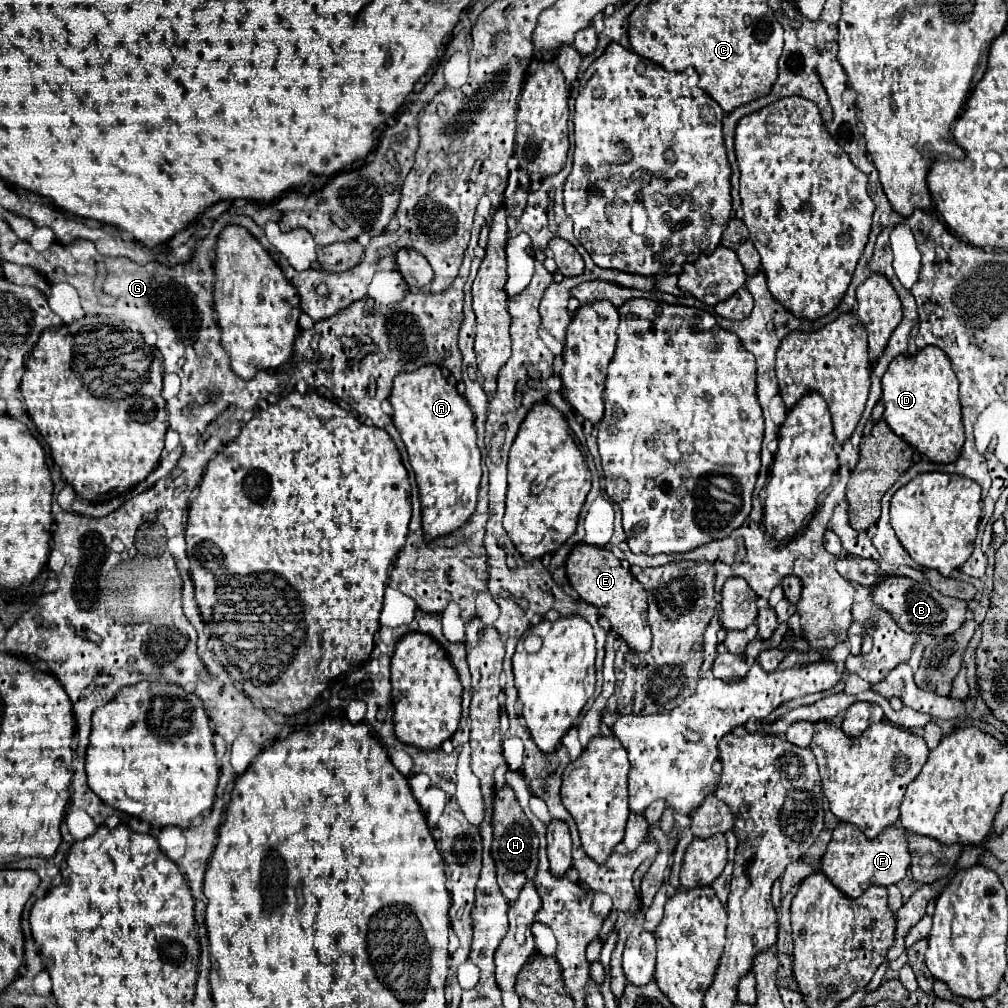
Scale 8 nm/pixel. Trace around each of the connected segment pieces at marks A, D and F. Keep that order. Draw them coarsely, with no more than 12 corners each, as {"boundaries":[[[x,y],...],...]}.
{"boundaries":[[[437,364],[389,402],[427,540],[475,510],[481,454],[467,400]],[[933,346],[883,382],[889,428],[933,462],[965,442],[959,380]],[[839,822],[821,872],[849,898],[897,884],[911,864],[905,828],[875,840]]]}

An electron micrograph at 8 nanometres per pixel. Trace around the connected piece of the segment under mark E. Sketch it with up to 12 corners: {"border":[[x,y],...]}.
{"border":[[577,544],[567,578],[633,648],[651,646],[647,592],[607,548]]}

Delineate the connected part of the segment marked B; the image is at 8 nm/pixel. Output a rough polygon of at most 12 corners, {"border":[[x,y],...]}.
{"border":[[907,576],[873,584],[871,600],[901,630],[945,636],[967,602]]}

